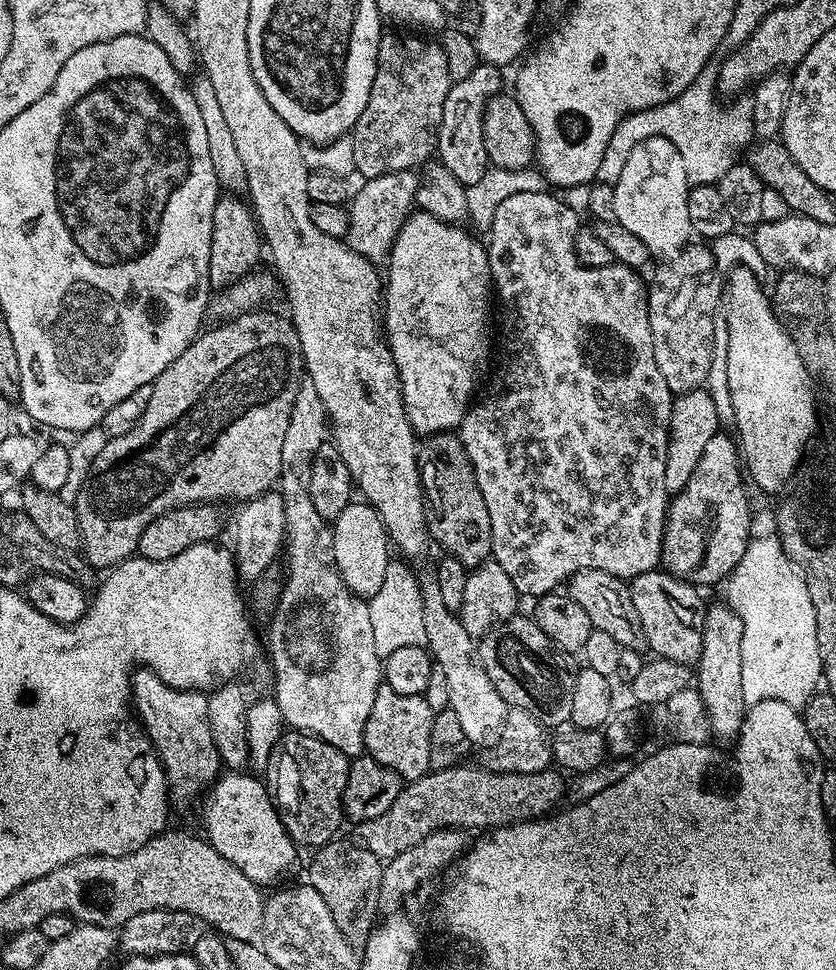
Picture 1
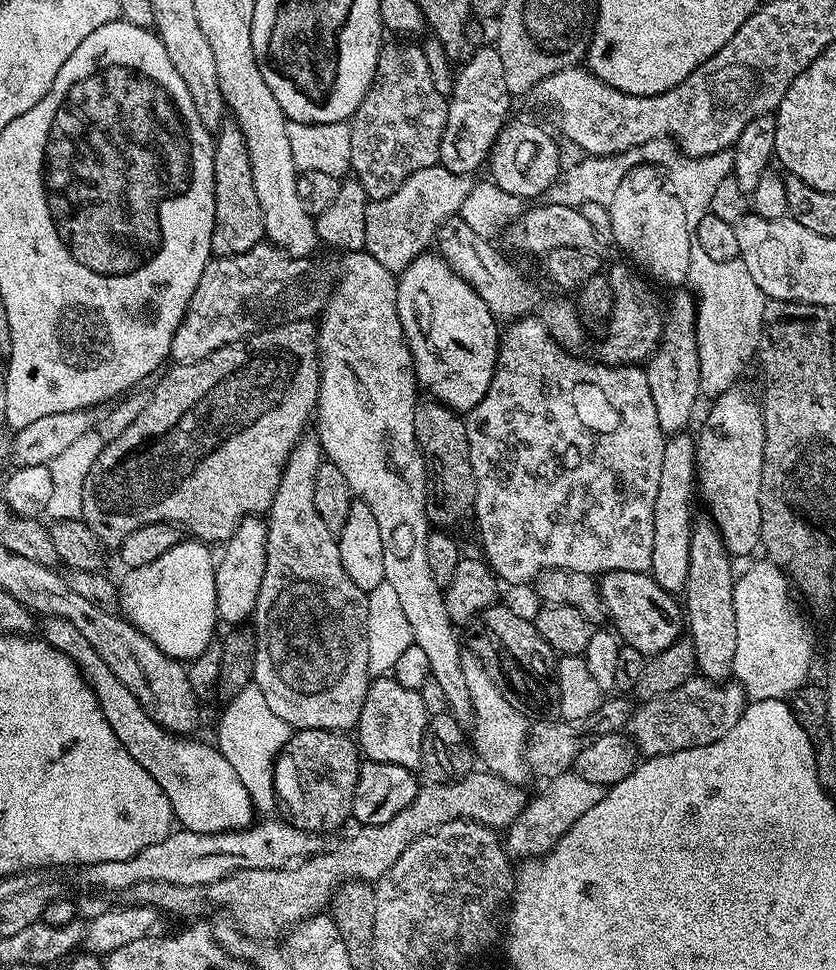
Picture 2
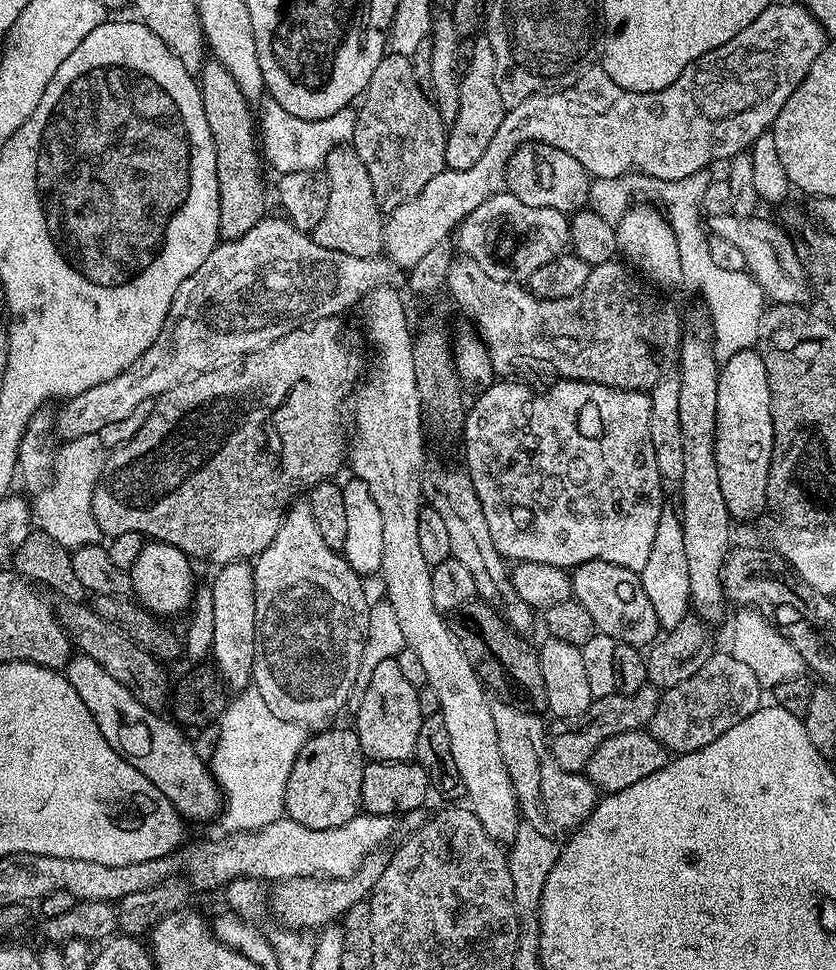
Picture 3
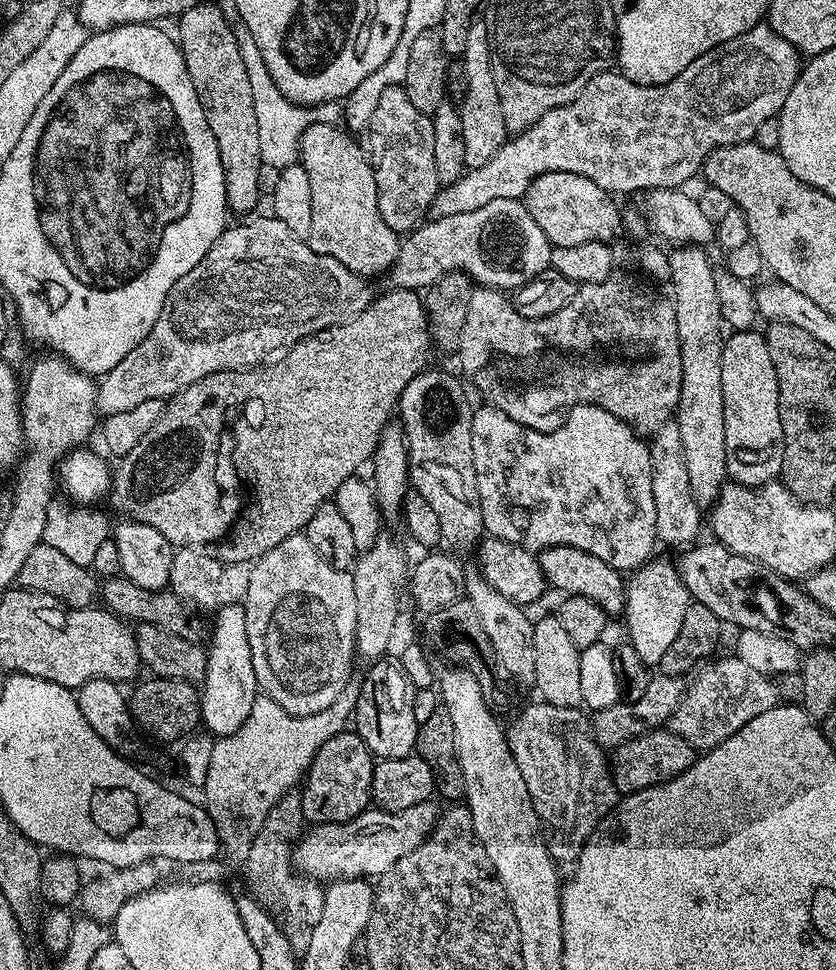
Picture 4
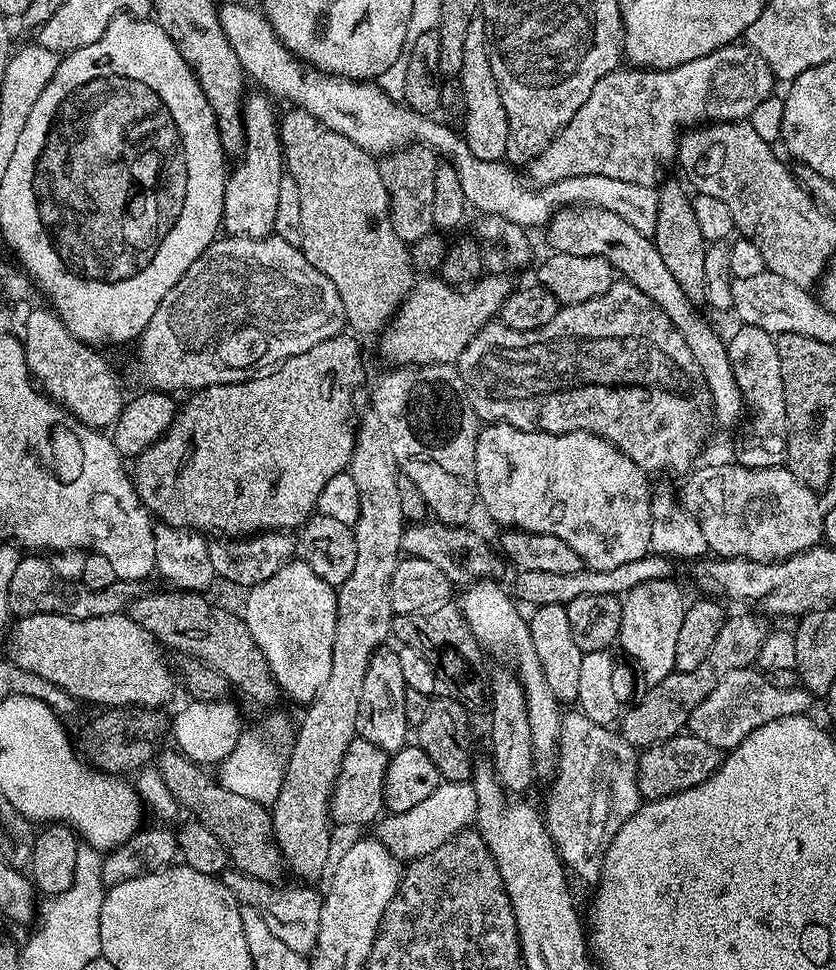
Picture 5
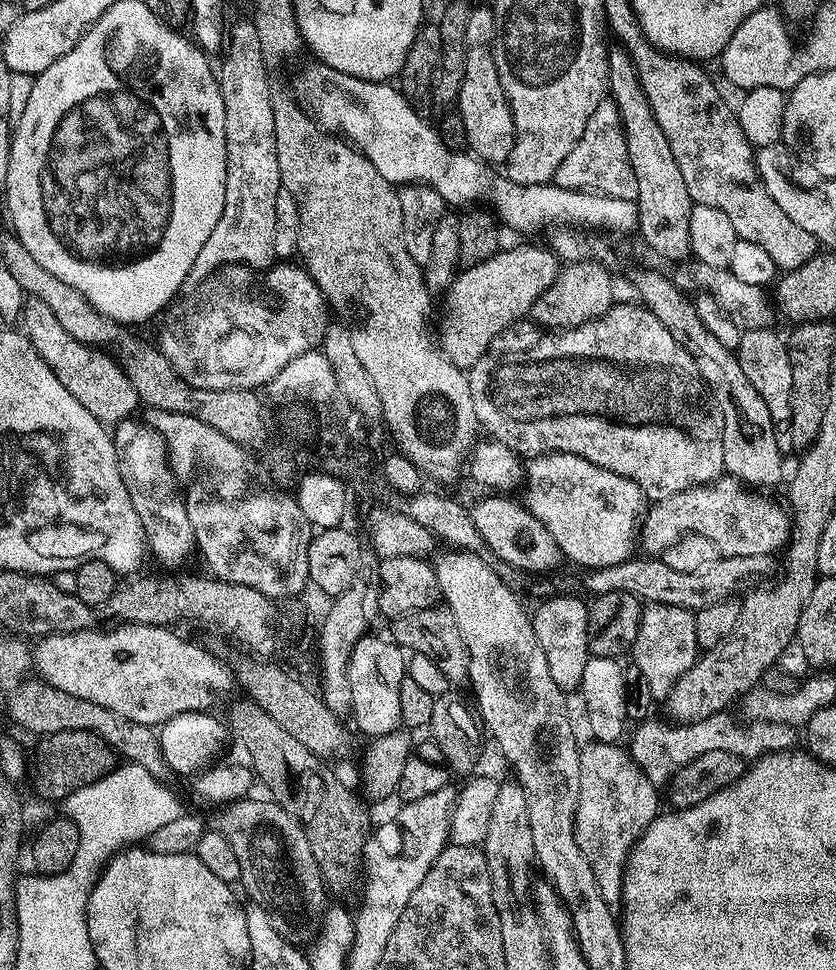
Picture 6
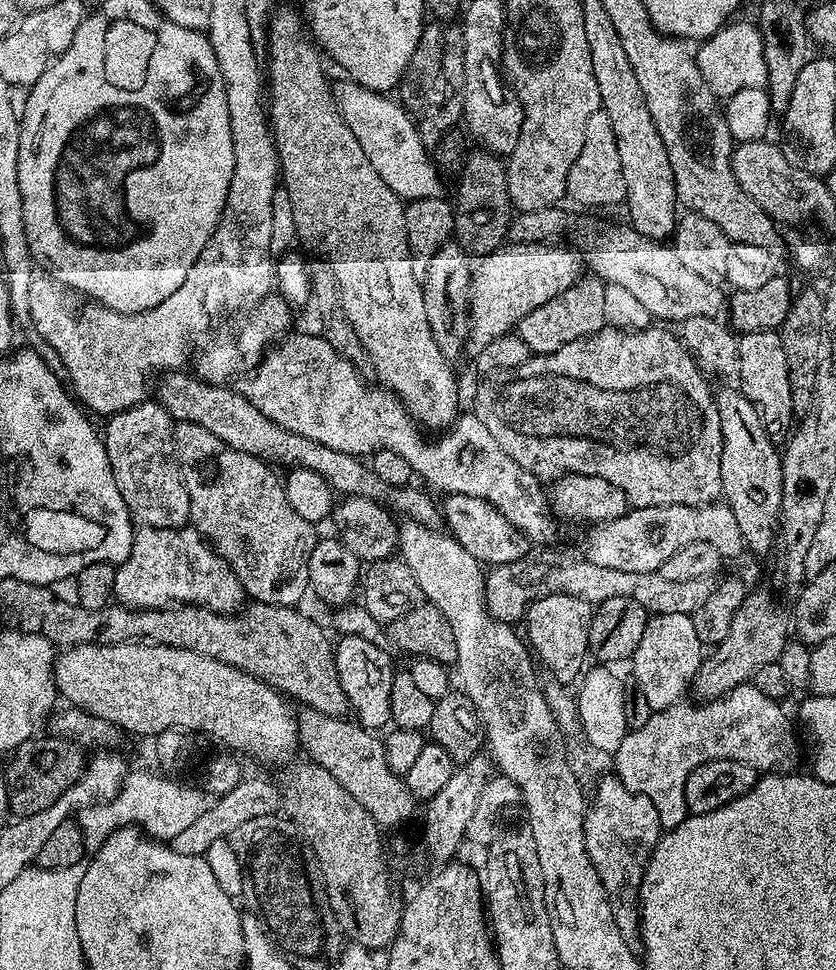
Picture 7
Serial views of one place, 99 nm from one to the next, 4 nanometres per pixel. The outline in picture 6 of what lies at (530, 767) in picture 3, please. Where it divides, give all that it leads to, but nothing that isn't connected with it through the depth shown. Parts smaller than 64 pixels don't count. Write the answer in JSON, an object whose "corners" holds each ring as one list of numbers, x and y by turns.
{"corners":[[619,743,583,745,578,766,578,804,574,822,574,838,578,850,594,870,594,882,602,898,610,905,621,903,620,890,624,885,623,867,644,828,661,811,656,797,657,785,648,781,648,775,632,760,631,751,620,749]]}

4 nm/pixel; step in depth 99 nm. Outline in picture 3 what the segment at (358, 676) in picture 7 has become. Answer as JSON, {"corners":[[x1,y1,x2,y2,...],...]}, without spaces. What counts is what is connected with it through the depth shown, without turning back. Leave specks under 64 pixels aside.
{"corners":[[395,660,378,662,370,686,362,696,361,705,354,713,354,727,365,757,374,760,411,761,416,754,421,714,418,710,418,689,402,675]]}

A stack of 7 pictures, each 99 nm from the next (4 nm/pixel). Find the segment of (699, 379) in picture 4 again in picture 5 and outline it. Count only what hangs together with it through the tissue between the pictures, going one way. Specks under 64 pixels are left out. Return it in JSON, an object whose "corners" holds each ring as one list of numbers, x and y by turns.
{"corners":[[668,180,659,185,660,205,658,206,658,222,656,223,656,249,662,254,662,262,674,274,678,286,682,286,682,294,700,306,705,303,706,271,705,261,709,241,702,238,702,230,698,227,698,218,694,218,692,201,689,193,684,193,685,185,676,180]]}

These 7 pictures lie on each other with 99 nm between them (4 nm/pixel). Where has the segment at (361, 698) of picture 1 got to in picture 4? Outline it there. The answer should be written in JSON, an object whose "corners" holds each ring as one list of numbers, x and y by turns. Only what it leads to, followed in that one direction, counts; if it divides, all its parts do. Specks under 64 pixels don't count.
{"corners":[[296,532,286,542,278,542,274,550,262,554,251,565,248,589,242,607,246,614,246,638,250,638,250,658,254,658,254,678,257,689,269,696,291,715,318,714,329,707,346,682,354,676,352,660,356,654,358,598,354,598,352,573,330,566,310,546,304,532]]}

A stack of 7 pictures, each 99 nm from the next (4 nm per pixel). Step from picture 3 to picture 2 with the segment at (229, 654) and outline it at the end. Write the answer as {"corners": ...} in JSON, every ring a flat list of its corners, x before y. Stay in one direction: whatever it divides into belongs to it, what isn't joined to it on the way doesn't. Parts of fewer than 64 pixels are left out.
{"corners":[[247,516,223,545,224,557,215,561,216,615,228,624,240,624,256,611,258,590,262,586,262,574,266,574,266,542,268,526,260,516]]}

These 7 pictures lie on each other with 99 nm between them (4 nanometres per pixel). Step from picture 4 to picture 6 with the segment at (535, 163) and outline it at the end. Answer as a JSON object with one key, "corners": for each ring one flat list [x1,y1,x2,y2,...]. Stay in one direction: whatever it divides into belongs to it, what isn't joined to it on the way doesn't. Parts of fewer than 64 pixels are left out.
{"corners":[[606,98,594,110,594,114,590,114,590,120,586,122,584,133,578,138,574,150,562,158,554,182,559,188,582,188,601,192,604,196,635,200,638,182,628,157,620,109,616,107,615,100]]}

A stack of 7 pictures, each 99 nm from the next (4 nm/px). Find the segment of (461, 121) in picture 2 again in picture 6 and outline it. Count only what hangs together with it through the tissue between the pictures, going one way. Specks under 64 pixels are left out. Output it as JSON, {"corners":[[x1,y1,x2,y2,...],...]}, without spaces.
{"corners":[[473,7,470,23,466,26,466,70,458,97,458,110,462,114,462,126,466,126,467,151,487,164,504,166,510,158,510,150,514,150,516,145,516,127,502,82,498,82,498,70,494,66,492,38,495,34,491,7]]}

